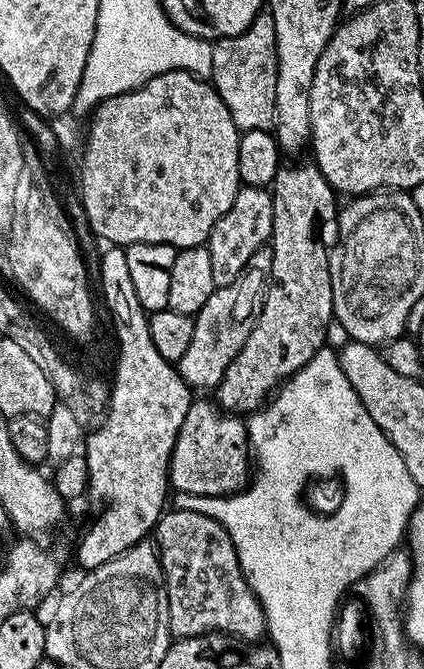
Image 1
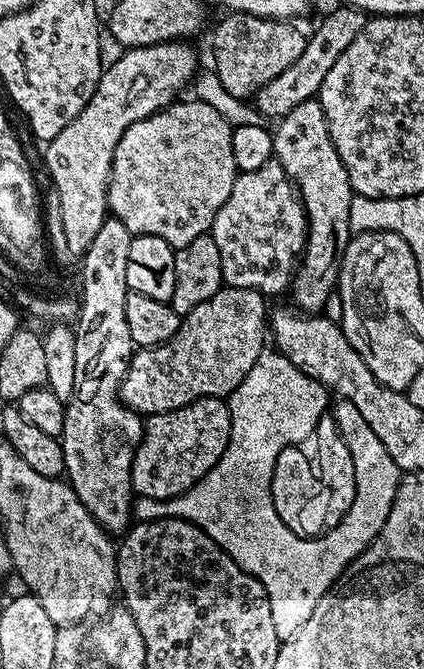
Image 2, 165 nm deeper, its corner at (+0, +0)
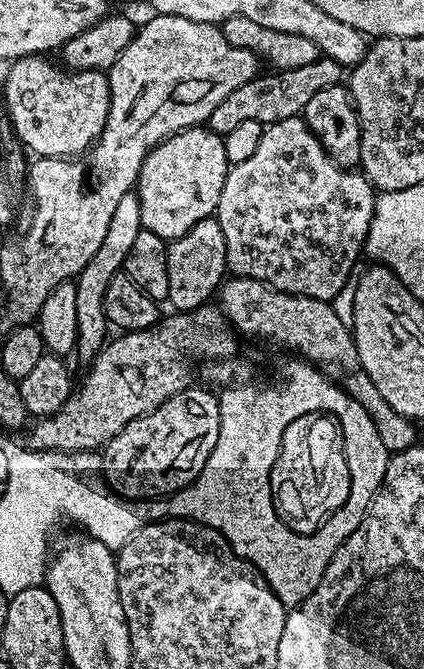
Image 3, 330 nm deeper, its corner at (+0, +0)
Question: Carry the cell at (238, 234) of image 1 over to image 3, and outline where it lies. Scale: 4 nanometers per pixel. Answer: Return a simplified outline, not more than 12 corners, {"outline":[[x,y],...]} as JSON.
{"outline":[[303,115],[231,165],[227,271],[331,302],[377,191]]}

